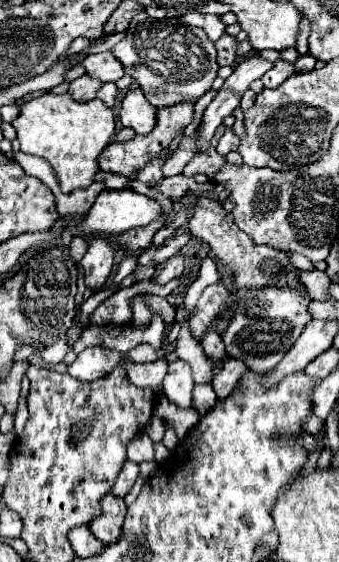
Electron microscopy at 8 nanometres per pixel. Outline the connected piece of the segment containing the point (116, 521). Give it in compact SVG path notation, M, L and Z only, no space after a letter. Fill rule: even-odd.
M109 493L101 499L101 507L103 507L103 515L97 517L97 521L93 521L93 525L89 525L89 529L97 539L101 539L105 545L109 545L121 537L121 527L123 527L123 519L127 515L127 505L123 499L119 505L119 499L113 493Z

